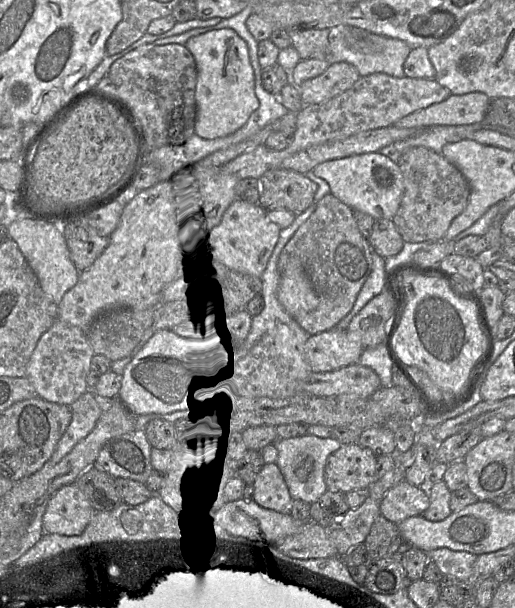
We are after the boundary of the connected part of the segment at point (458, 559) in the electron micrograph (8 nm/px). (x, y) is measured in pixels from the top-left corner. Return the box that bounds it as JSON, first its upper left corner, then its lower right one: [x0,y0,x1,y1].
[427,548,476,580]

